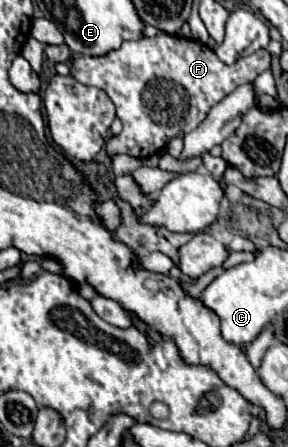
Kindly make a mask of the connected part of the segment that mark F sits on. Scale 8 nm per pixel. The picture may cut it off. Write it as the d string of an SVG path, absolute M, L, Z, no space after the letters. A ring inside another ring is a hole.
M157 33L155 37L123 43L119 51L109 51L107 55L81 55L73 59L71 73L83 85L103 89L117 107L123 131L109 137L105 145L107 153L111 157L125 153L137 159L147 159L149 155L163 151L173 137L191 133L215 103L235 87L253 81L269 69L269 65L271 55L265 49L259 49L233 65L225 65L213 49L195 39Z

